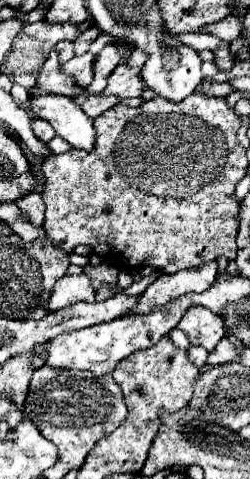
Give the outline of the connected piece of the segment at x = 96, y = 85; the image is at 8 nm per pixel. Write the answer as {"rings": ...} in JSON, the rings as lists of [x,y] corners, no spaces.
{"rings":[[[106,44],[102,48],[102,52],[94,58],[94,80],[86,90],[88,92],[100,92],[106,86],[106,78],[118,66],[118,62],[120,62],[120,54],[118,54],[116,46]]]}

